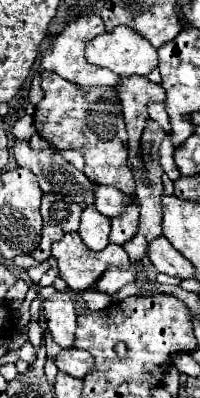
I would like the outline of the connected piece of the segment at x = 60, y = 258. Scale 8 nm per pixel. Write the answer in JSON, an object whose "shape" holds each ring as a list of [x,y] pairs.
{"shape":[[[67,232],[53,244],[53,256],[59,262],[59,276],[71,290],[83,292],[95,284],[95,280],[107,270],[107,264],[127,266],[129,258],[117,244],[109,244],[101,252],[89,250],[77,232]]]}

